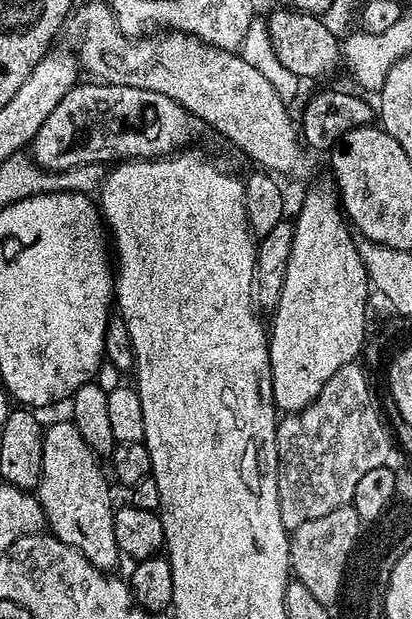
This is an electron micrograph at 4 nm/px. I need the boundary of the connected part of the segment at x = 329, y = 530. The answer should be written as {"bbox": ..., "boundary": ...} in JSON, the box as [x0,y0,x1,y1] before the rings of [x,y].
{"bbox":[288,505,362,602],"boundary":[[[350,505],[342,509],[334,509],[334,513],[326,513],[326,517],[317,517],[314,521],[306,521],[298,525],[298,529],[290,532],[288,541],[288,562],[295,582],[306,585],[311,595],[322,602],[332,602],[336,597],[337,583],[340,583],[340,571],[344,564],[344,556],[355,538],[361,538],[362,524],[358,513]]]}

